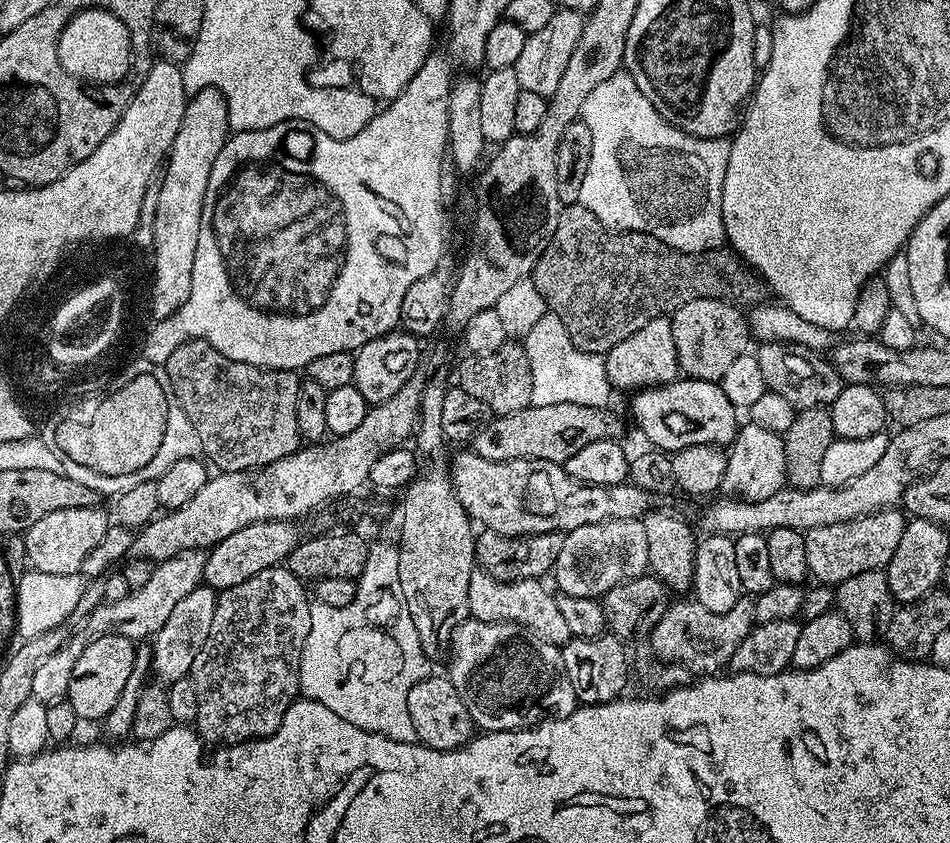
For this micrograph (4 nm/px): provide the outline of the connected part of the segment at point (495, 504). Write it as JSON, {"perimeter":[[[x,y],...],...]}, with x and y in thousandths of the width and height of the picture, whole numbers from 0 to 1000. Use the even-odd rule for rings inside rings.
{"perimeter":[[[489,534],[474,546],[476,584],[486,595],[491,610],[496,612],[502,623],[515,631],[523,631],[525,636],[565,636],[576,631],[593,631],[595,633],[608,629],[608,624],[625,624],[625,619],[639,617],[672,617],[681,607],[692,606],[696,601],[696,585],[676,581],[664,572],[646,577],[625,577],[617,572],[608,572],[608,567],[600,567],[600,562],[592,550],[574,546],[534,546],[520,548],[516,543],[507,543],[502,536]]]}

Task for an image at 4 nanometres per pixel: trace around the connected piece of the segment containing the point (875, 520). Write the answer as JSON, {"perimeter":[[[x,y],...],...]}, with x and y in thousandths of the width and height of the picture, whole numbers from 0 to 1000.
{"perimeter":[[[946,601],[929,603],[927,607],[917,607],[914,612],[899,614],[895,619],[878,619],[872,624],[857,624],[846,632],[848,643],[848,667],[856,689],[877,695],[899,686],[899,681],[908,681],[911,676],[934,675],[937,662],[941,662],[941,651],[949,639],[949,629],[954,612]]]}

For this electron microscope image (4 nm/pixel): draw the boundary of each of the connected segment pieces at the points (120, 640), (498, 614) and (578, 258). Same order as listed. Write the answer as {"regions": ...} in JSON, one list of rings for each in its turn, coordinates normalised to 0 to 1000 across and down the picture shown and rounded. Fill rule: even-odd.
{"regions":[[[[102,753],[92,760],[86,778],[78,786],[77,803],[74,804],[69,827],[84,856],[108,855],[120,842],[120,835],[136,805],[144,776],[144,765],[126,753]]],[[[508,676],[498,677],[495,686],[495,709],[493,728],[496,734],[507,738],[532,735],[554,743],[566,757],[586,766],[593,766],[603,758],[596,732],[587,724],[587,714],[582,703],[572,698],[567,687],[563,688],[522,688]]],[[[609,240],[591,246],[588,254],[585,255],[585,266],[581,269],[575,288],[568,295],[568,304],[564,307],[564,314],[560,317],[558,330],[562,335],[562,339],[566,339],[566,349],[571,349],[571,353],[576,358],[577,369],[583,371],[587,377],[592,377],[592,387],[596,387],[596,396],[600,396],[600,406],[604,406],[604,410],[608,410],[608,415],[628,420],[639,420],[646,410],[651,410],[651,406],[659,406],[659,401],[663,401],[663,396],[667,396],[667,391],[676,391],[676,387],[680,387],[680,382],[684,382],[694,375],[703,375],[714,363],[722,363],[722,358],[731,358],[735,353],[766,356],[769,352],[769,346],[772,346],[776,351],[774,355],[780,362],[795,363],[802,356],[802,351],[800,351],[800,342],[802,343],[800,324],[792,321],[769,294],[759,292],[744,294],[742,299],[715,299],[705,292],[701,292],[696,285],[684,278],[645,275],[631,266],[625,259],[625,254],[621,254],[621,249],[617,249],[617,244]]]]}

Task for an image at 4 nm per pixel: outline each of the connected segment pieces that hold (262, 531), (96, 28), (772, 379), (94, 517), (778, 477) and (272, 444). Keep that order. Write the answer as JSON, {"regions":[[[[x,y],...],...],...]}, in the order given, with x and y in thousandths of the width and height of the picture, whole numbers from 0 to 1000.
{"regions":[[[[269,618],[236,638],[234,643],[222,649],[216,661],[214,687],[216,694],[233,702],[257,690],[276,675],[292,673],[298,668],[316,642],[316,633],[308,624],[309,622],[304,618]]],[[[106,9],[84,13],[66,33],[61,47],[63,77],[73,90],[92,98],[116,100],[126,96],[134,88],[137,74],[139,75],[138,58],[137,38],[128,24]]],[[[818,403],[801,407],[799,412],[795,414],[794,421],[798,435],[802,438],[802,448],[808,464],[823,467],[823,472],[827,472],[827,477],[832,477],[836,485],[875,482],[888,460],[889,452],[885,451],[875,426],[866,421],[836,408],[820,408]]],[[[108,601],[79,603],[78,605],[57,605],[57,610],[48,610],[36,619],[29,630],[24,632],[25,655],[35,675],[44,681],[78,682],[84,679],[86,667],[91,667],[91,657],[107,643],[107,633],[116,624],[116,612],[108,607]]],[[[786,502],[778,504],[775,518],[765,533],[764,562],[758,573],[758,584],[776,593],[811,591],[811,586],[819,586],[829,572],[825,518],[815,510],[806,510],[801,503]]],[[[200,402],[185,408],[183,420],[175,423],[171,441],[184,478],[185,474],[189,478],[191,486],[198,492],[211,521],[211,531],[216,536],[214,540],[218,549],[223,553],[228,550],[232,560],[273,558],[284,548],[293,548],[293,543],[301,543],[316,535],[318,523],[316,508],[312,504],[312,473],[316,470],[316,451],[311,440],[268,437],[265,432],[238,425],[216,403]]]]}

